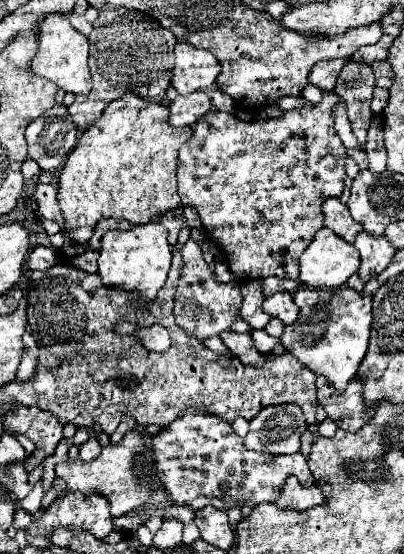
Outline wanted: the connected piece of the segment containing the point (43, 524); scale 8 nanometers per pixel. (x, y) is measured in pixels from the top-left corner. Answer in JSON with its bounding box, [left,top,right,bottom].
[30,492,114,538]

